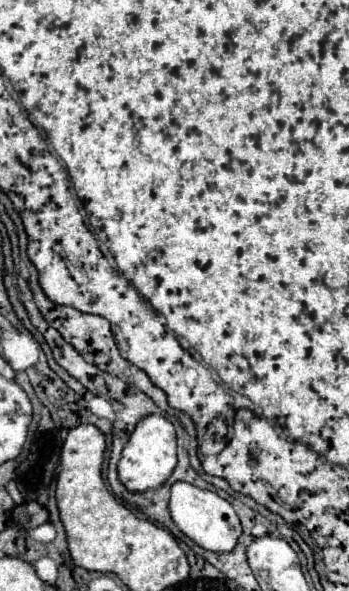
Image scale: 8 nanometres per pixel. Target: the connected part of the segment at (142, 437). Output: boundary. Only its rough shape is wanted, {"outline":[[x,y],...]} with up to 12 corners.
{"outline":[[148,414],[122,450],[130,492],[162,486],[176,466],[176,432]]}

